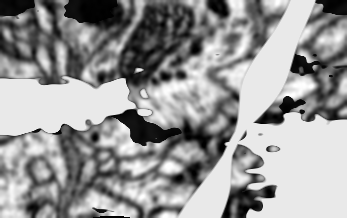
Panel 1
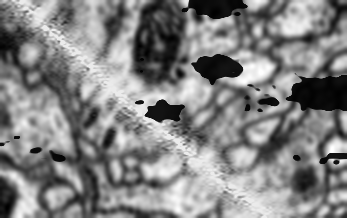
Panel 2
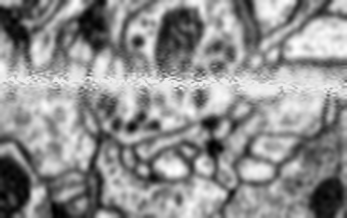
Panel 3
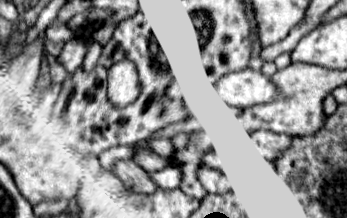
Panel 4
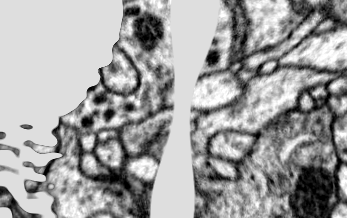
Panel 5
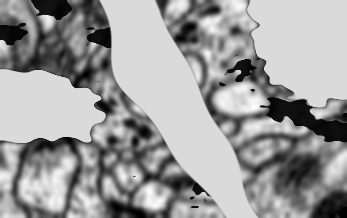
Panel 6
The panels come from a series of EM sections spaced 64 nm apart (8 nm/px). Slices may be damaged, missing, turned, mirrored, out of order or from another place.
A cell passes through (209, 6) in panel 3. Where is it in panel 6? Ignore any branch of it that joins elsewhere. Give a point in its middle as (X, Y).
(228, 34)

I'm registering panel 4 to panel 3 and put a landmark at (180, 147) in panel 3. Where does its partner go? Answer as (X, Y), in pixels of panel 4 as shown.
(147, 161)

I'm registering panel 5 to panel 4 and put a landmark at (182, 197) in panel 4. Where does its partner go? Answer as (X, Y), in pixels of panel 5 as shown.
(208, 189)

